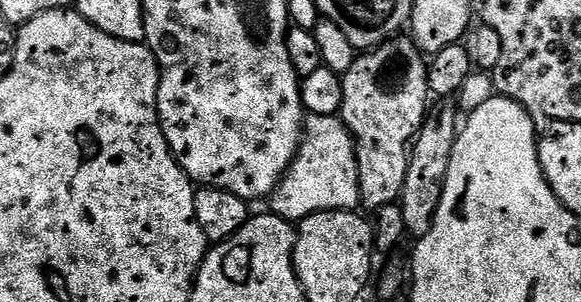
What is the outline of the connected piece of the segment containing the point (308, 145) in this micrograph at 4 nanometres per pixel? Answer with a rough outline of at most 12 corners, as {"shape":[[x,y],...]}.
{"shape":[[337,114],[309,115],[268,199],[288,223],[354,210],[354,137]]}

